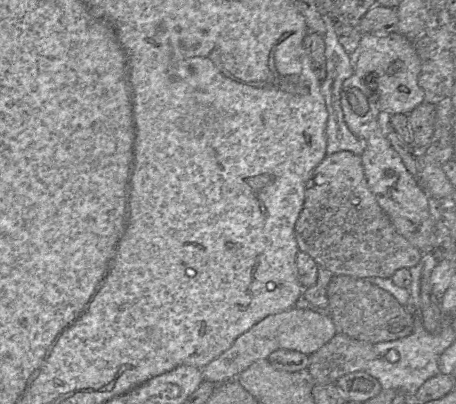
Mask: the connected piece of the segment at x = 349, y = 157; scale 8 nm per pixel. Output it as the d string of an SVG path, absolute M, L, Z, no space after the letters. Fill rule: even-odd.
M349 151L327 155L313 171L305 190L303 209L295 223L298 248L334 275L391 278L401 269L420 263L422 253L398 233L368 187L361 156Z

